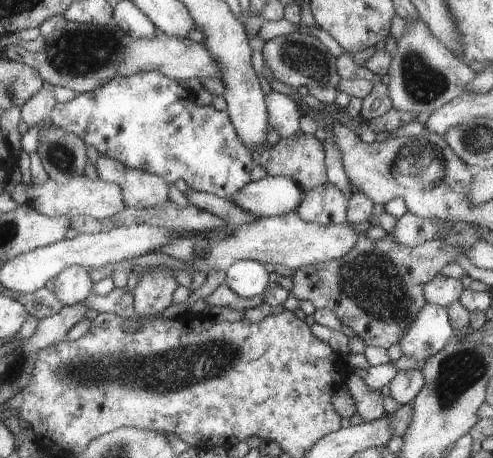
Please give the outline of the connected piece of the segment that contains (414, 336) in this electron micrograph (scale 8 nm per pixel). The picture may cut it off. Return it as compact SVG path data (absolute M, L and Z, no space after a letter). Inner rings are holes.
M427 303L398 342L402 356L427 361L438 354L454 339L455 327L450 316L448 307Z

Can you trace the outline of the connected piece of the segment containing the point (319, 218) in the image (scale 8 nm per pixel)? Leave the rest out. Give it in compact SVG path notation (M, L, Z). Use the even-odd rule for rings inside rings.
M326 181L316 189L307 190L295 211L306 222L339 225L347 222L349 204L350 197Z

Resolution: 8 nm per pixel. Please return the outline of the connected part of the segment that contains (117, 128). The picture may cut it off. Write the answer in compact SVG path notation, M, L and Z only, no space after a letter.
M136 72L132 76L116 76L99 89L77 94L70 102L58 102L48 122L68 134L76 134L86 146L96 148L101 156L110 156L124 166L146 170L173 184L180 178L194 191L214 194L223 199L233 198L250 182L250 172L256 166L254 154L239 138L238 131L227 111L216 110L213 105L198 106L190 96L194 92L182 82L168 78L160 72Z

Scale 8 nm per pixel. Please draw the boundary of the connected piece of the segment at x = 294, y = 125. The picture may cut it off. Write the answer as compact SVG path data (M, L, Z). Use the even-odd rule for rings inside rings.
M272 91L268 94L268 114L271 114L271 128L281 138L294 136L300 131L300 117L296 101L287 95Z

